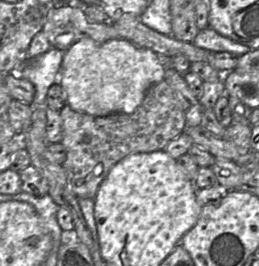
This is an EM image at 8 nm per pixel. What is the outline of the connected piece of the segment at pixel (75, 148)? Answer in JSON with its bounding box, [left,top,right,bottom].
[60,79,185,198]

